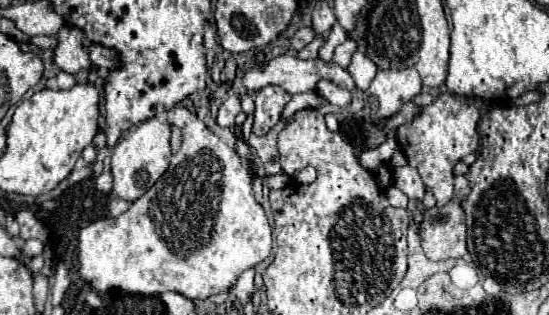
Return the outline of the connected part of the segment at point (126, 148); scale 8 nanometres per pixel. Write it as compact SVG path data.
M150 118L142 122L134 132L122 136L114 148L112 154L112 176L114 176L114 192L128 200L134 202L138 200L166 170L172 156L170 124L160 122L160 118Z

